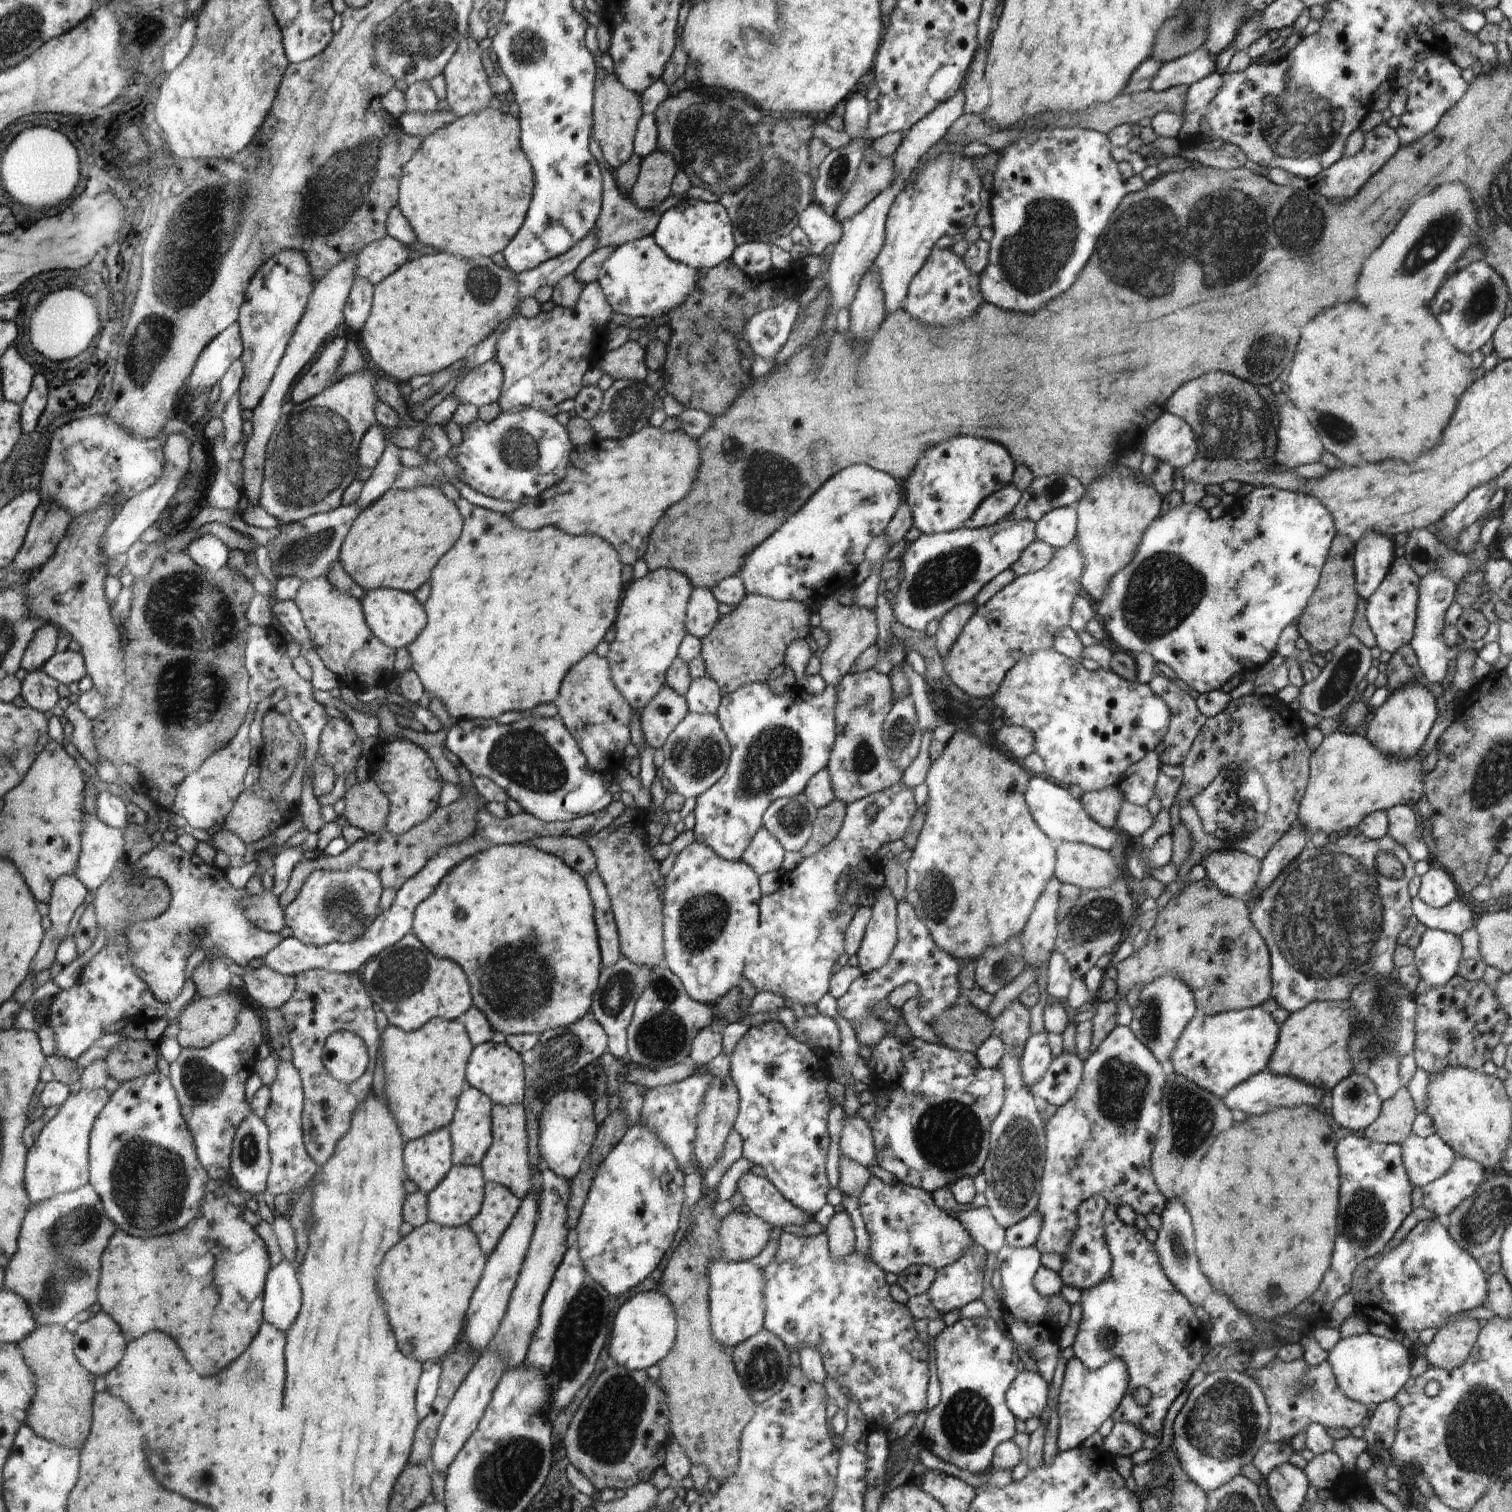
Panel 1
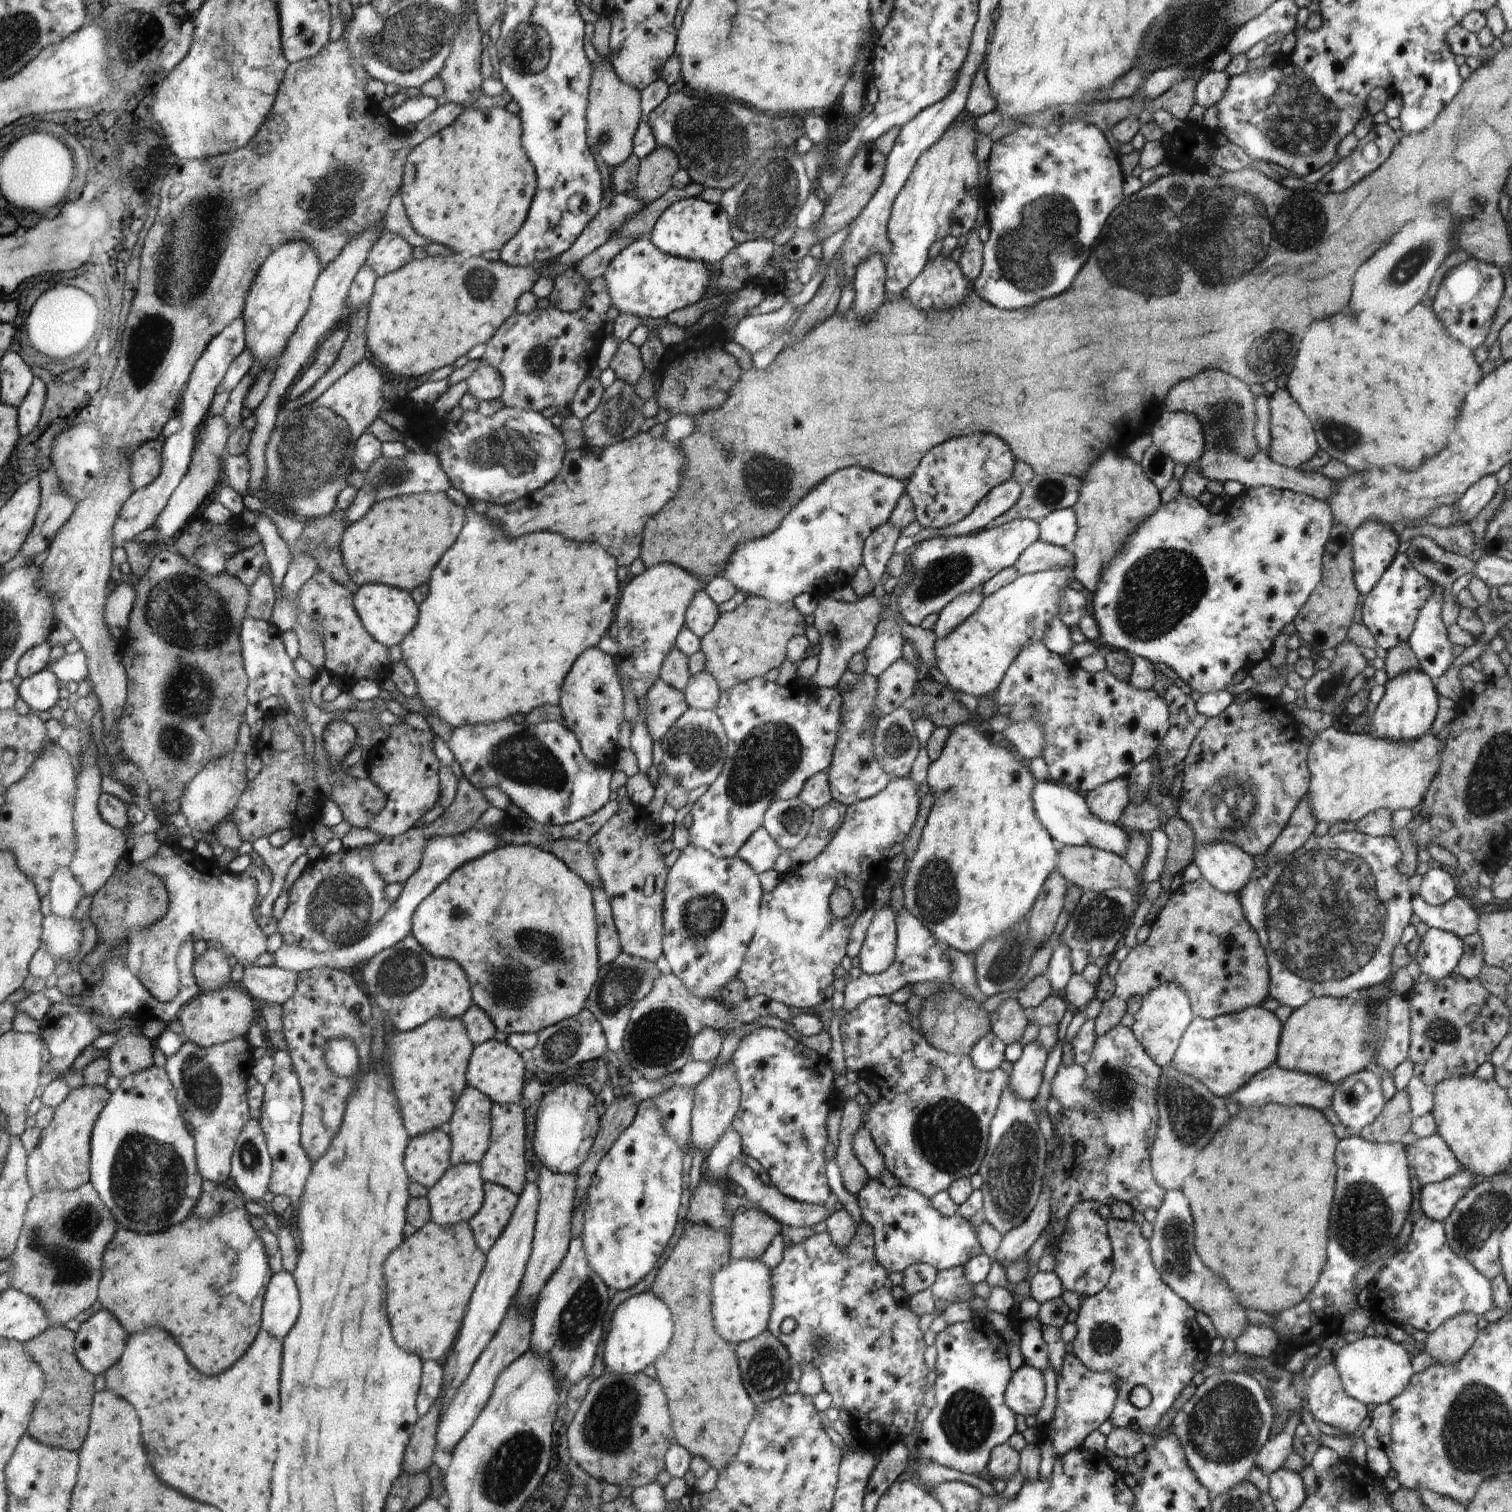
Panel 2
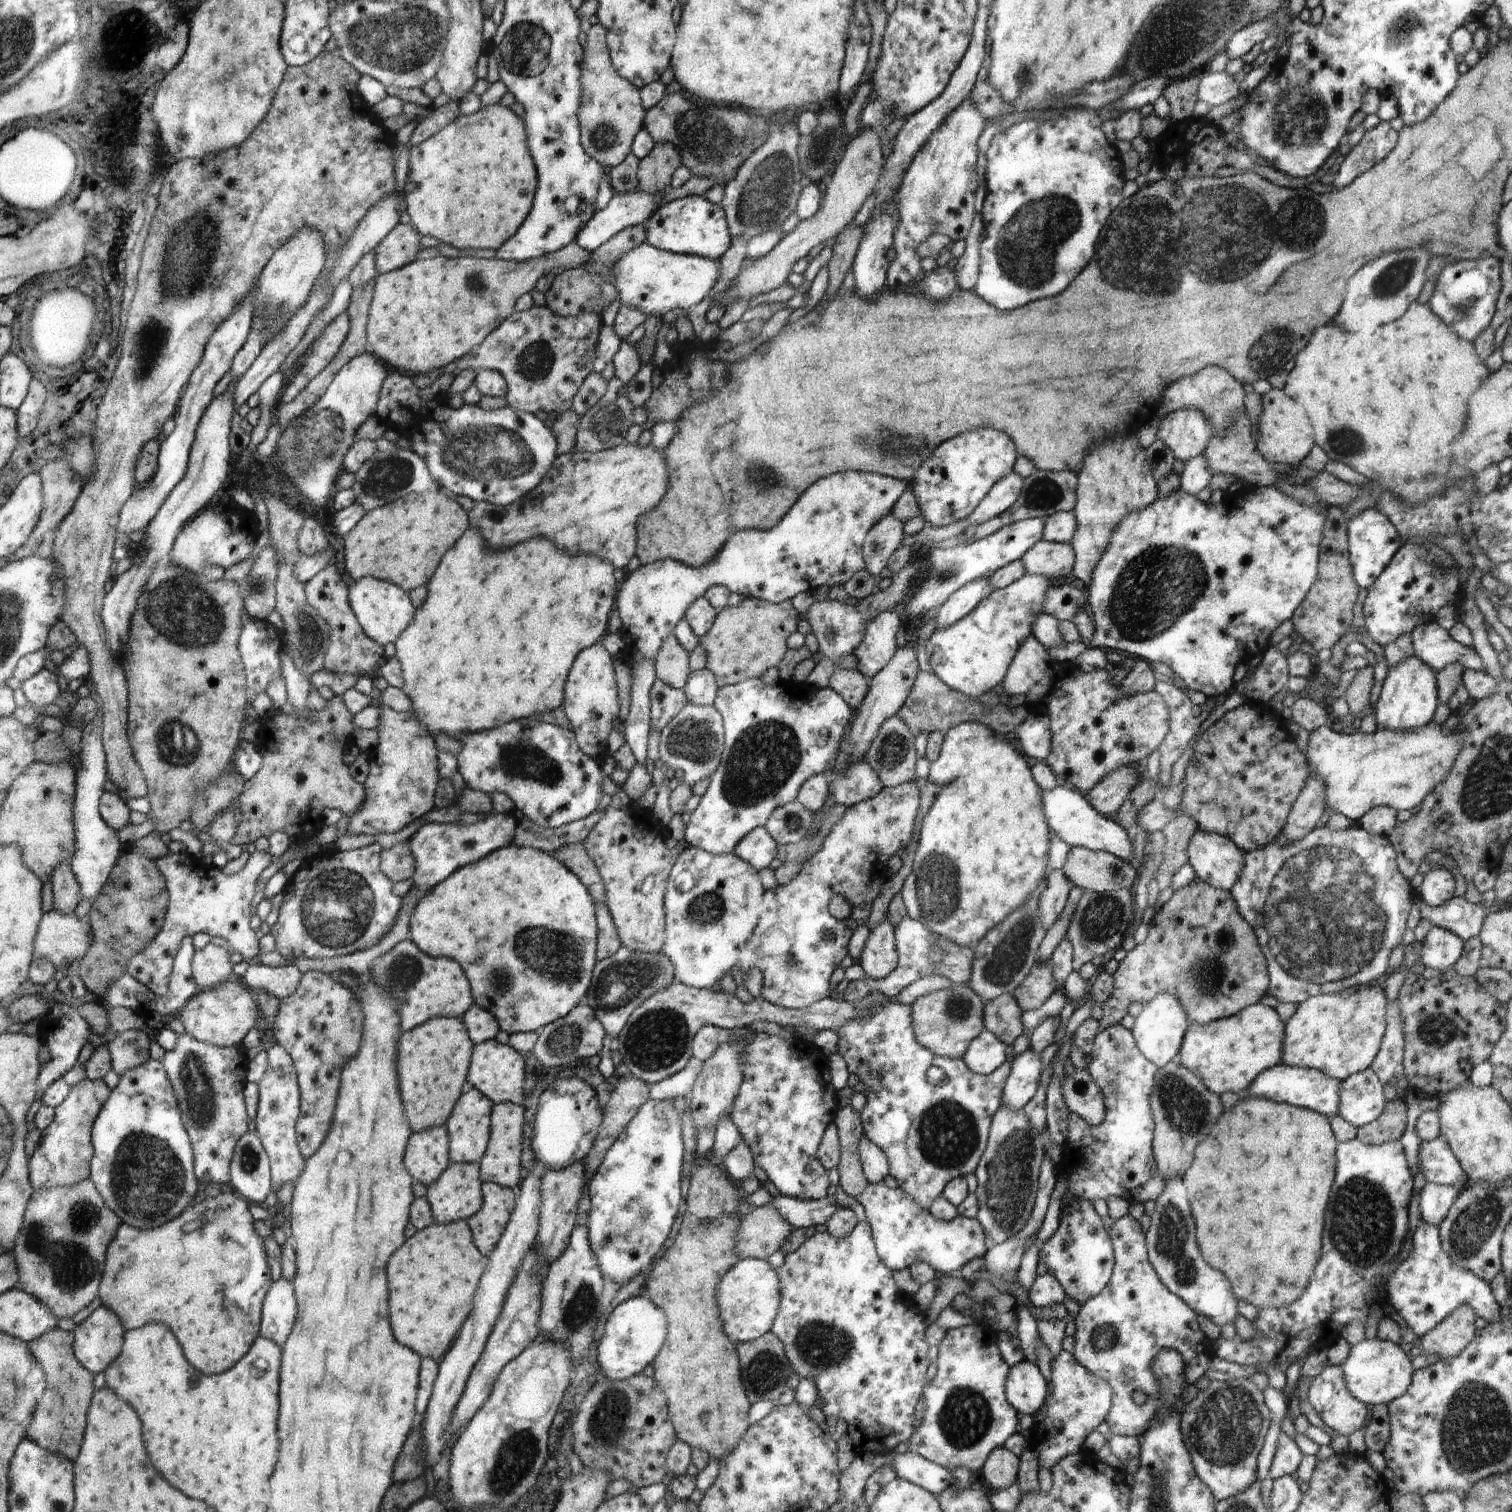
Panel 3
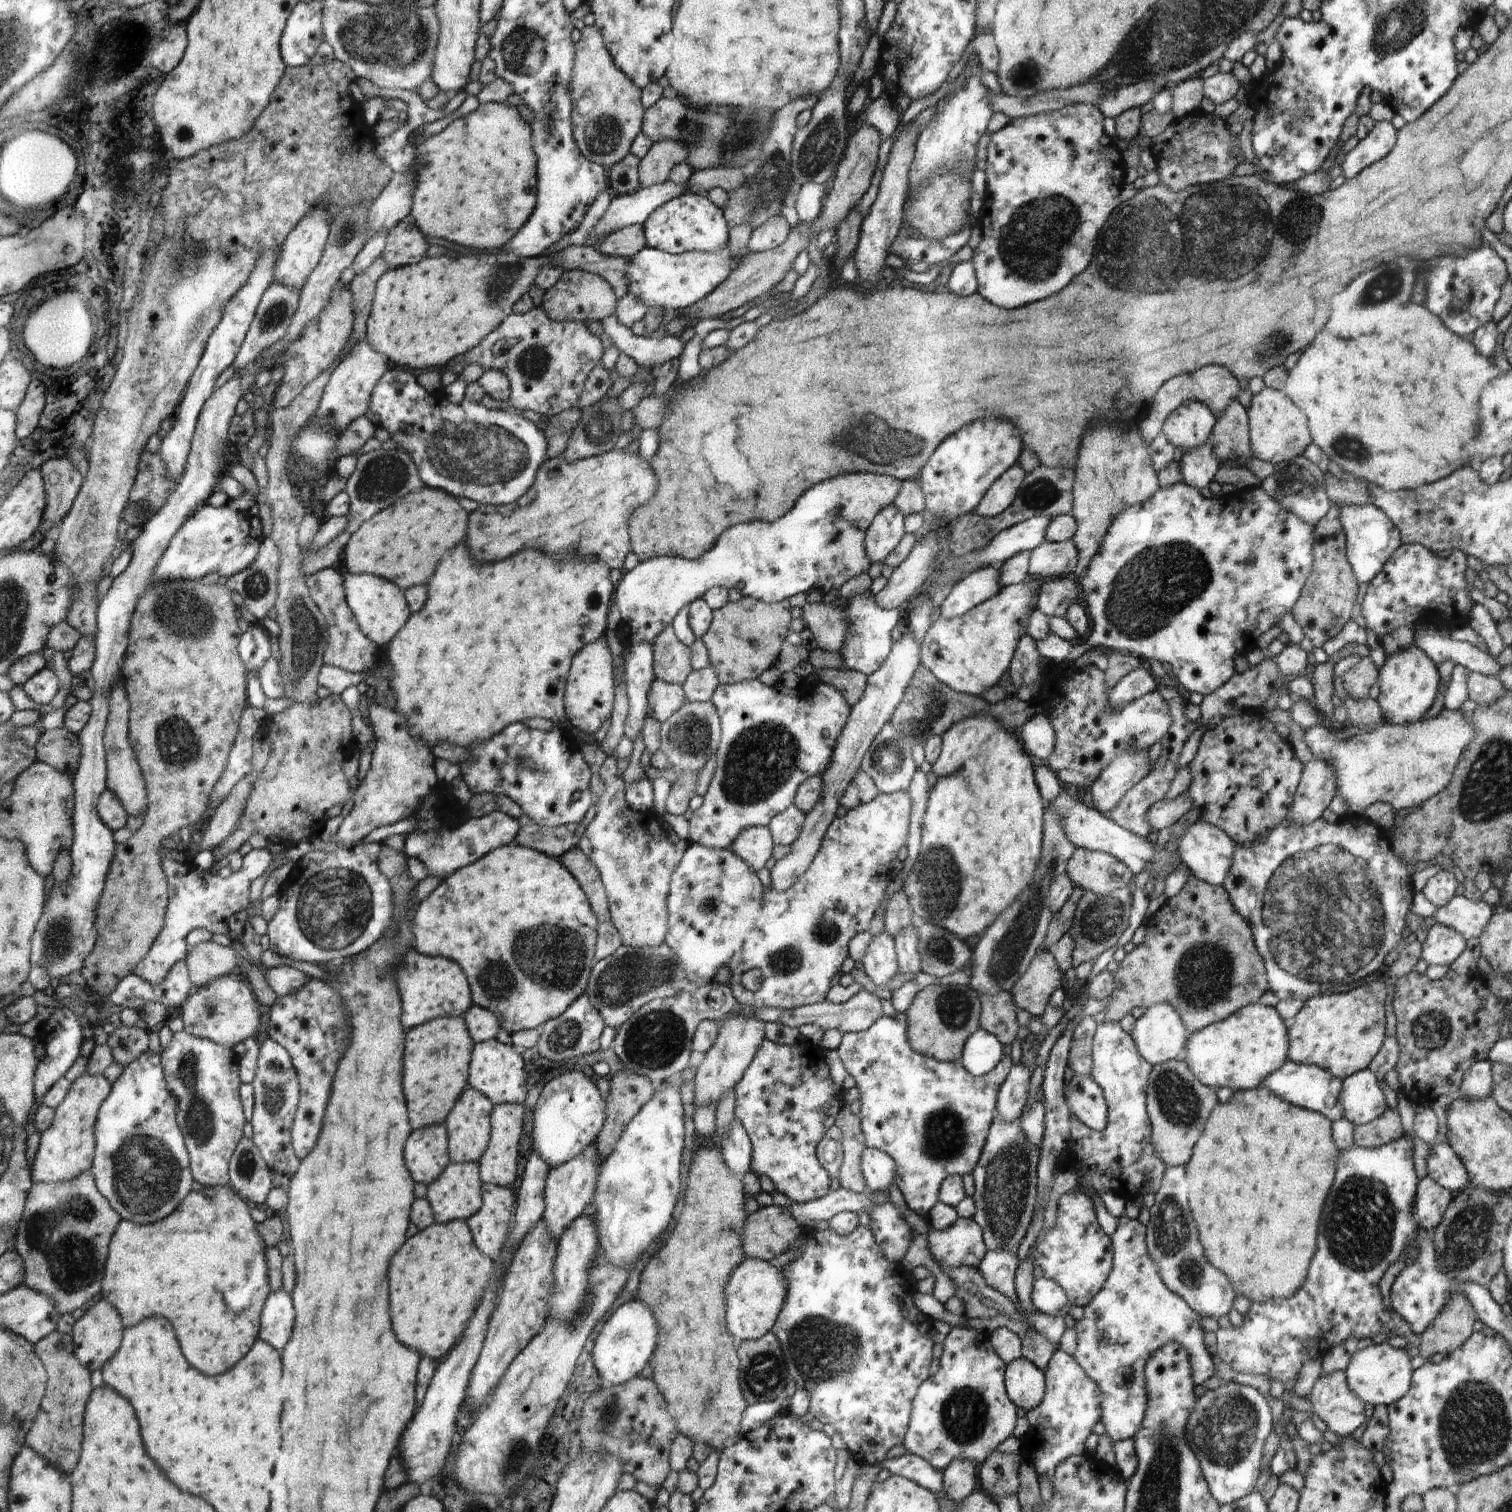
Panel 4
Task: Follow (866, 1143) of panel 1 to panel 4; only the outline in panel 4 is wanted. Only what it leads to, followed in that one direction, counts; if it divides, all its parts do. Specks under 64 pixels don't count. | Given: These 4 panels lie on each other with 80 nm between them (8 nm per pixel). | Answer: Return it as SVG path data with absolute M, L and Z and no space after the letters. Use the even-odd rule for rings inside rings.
M865 1146L861 1156L861 1171L868 1192L888 1191L895 1177L895 1162L889 1154Z

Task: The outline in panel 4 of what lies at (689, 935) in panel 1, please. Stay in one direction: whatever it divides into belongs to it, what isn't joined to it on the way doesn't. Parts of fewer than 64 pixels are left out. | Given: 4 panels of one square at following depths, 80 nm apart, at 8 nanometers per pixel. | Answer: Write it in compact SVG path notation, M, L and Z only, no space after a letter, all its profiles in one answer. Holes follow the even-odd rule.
M689 842L667 896L669 930L665 942L675 952L693 985L714 981L716 971L738 950L761 910L762 881L737 853Z

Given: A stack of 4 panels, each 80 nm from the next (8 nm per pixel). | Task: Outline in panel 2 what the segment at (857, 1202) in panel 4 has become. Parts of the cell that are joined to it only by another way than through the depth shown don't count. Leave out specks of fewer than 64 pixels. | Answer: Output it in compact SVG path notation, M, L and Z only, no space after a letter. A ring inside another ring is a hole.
M744 1154L738 1155L728 1165L728 1170L725 1176L732 1180L734 1186L742 1186L745 1190L745 1195L751 1200L752 1207L763 1210L772 1218L775 1218L780 1223L788 1224L788 1226L814 1226L818 1222L824 1222L828 1217L826 1215L826 1208L824 1205L813 1205L810 1203L803 1203L793 1198L783 1195L774 1185L766 1185L762 1182L759 1175L757 1175L748 1164L744 1161Z

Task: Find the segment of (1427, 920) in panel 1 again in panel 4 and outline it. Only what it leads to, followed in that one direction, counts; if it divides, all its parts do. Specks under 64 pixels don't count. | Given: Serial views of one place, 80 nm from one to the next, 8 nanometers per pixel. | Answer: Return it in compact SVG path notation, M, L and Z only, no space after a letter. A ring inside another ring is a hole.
M1454 895L1448 904L1438 907L1432 917L1436 922L1453 928L1467 941L1480 936L1493 913L1493 907L1483 900L1471 901L1464 895Z

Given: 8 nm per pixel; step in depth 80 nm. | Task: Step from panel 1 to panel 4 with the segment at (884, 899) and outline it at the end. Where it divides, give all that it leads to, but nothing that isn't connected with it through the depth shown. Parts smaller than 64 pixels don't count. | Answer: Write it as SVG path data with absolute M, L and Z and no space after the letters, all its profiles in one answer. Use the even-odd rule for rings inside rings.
M886 931L873 937L866 949L861 968L876 987L887 985L899 970L895 939Z

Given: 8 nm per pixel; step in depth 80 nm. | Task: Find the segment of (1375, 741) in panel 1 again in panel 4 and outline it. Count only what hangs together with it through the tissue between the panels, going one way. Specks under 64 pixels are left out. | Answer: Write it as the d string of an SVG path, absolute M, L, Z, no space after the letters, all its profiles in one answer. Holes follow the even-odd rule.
M1412 644L1408 648L1394 651L1379 667L1379 695L1377 704L1383 714L1383 722L1392 724L1419 721L1426 710L1434 704L1439 689L1440 676L1435 662L1420 647Z

